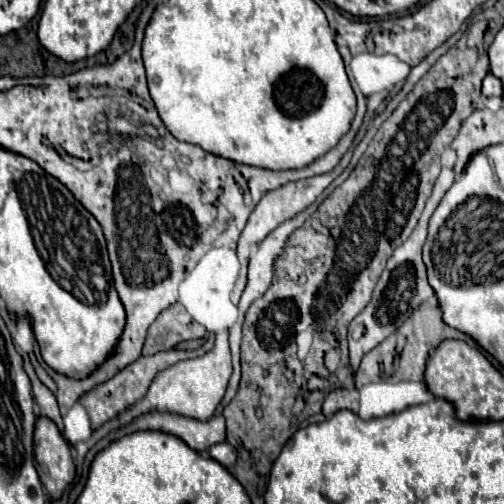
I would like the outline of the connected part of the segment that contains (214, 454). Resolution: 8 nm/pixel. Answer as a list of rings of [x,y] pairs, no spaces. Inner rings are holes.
[[[226,441],[218,443],[218,445],[212,445],[208,449],[208,453],[210,453],[212,459],[216,459],[224,467],[232,467],[236,463],[236,449],[230,443],[226,443]]]

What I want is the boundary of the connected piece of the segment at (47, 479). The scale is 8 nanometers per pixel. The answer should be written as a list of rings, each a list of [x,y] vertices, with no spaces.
[[[38,417],[36,421],[34,459],[44,489],[54,501],[58,501],[74,479],[74,461],[70,445],[60,435],[58,427],[46,417]]]

